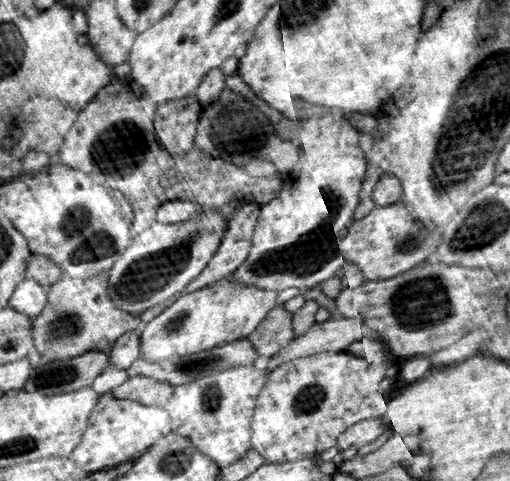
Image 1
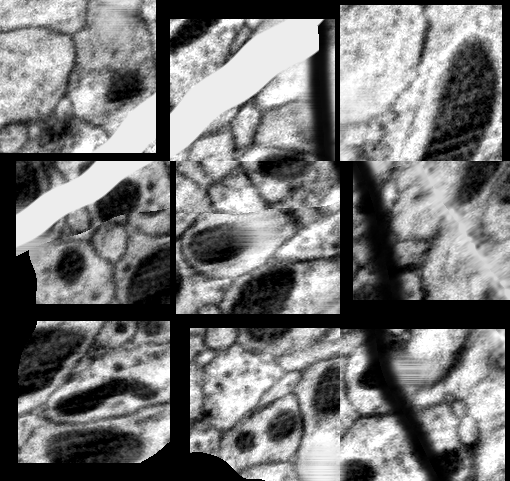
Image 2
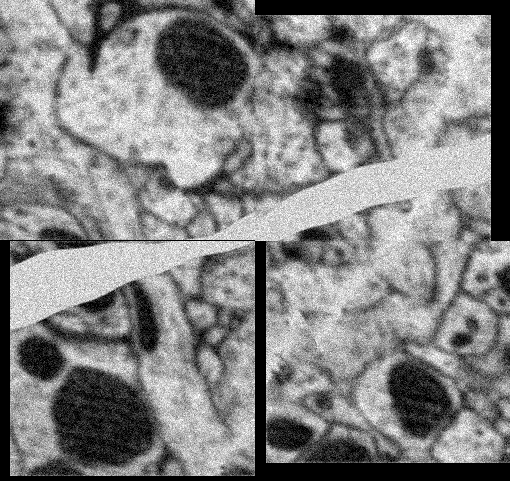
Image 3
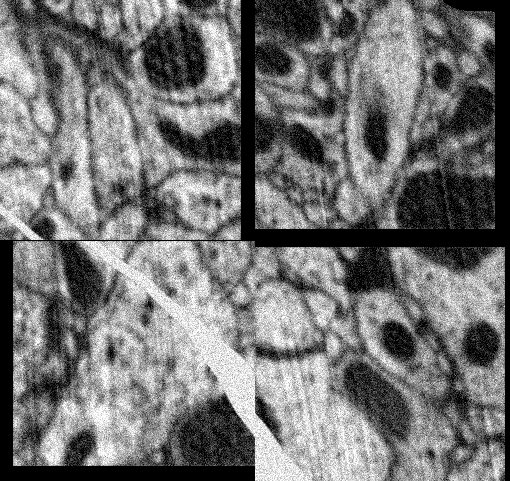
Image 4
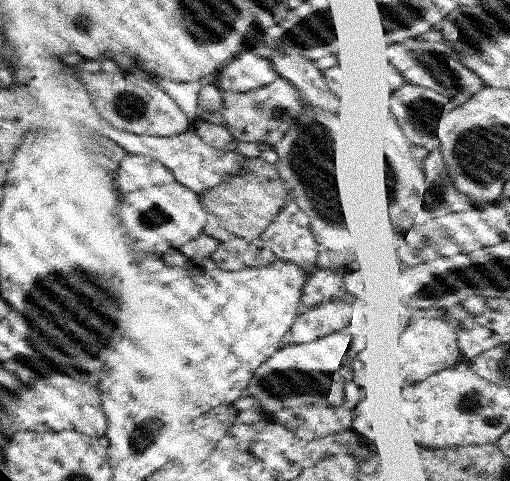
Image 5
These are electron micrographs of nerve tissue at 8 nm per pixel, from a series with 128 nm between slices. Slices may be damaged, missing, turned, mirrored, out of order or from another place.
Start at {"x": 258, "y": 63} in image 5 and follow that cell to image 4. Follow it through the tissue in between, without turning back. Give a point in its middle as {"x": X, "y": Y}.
{"x": 352, "y": 207}

